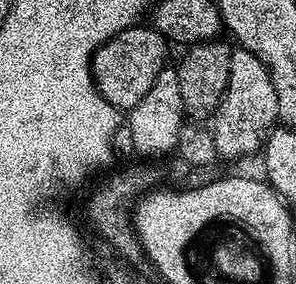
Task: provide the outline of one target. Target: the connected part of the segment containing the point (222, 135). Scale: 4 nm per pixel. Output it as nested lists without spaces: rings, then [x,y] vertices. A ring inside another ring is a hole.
[[[239,46],[232,48],[230,78],[222,94],[220,104],[210,117],[210,131],[214,138],[217,157],[240,160],[261,151],[265,139],[277,127],[278,94],[274,94],[274,82],[270,70],[254,54]],[[212,123],[212,124],[211,124]]]

